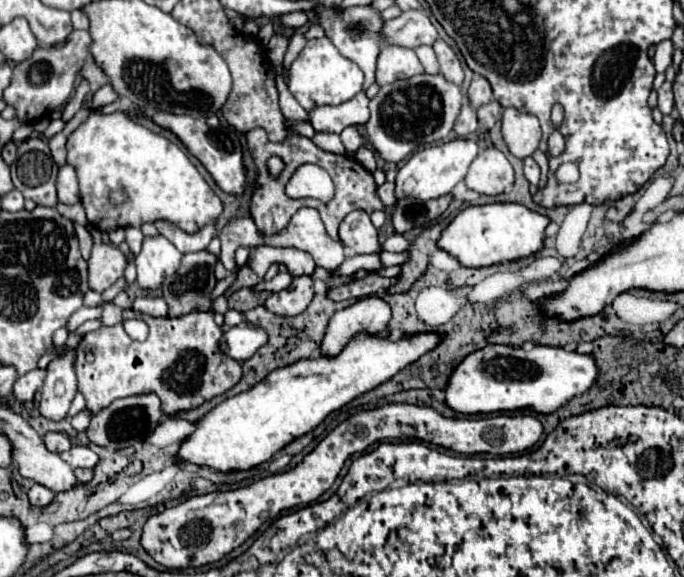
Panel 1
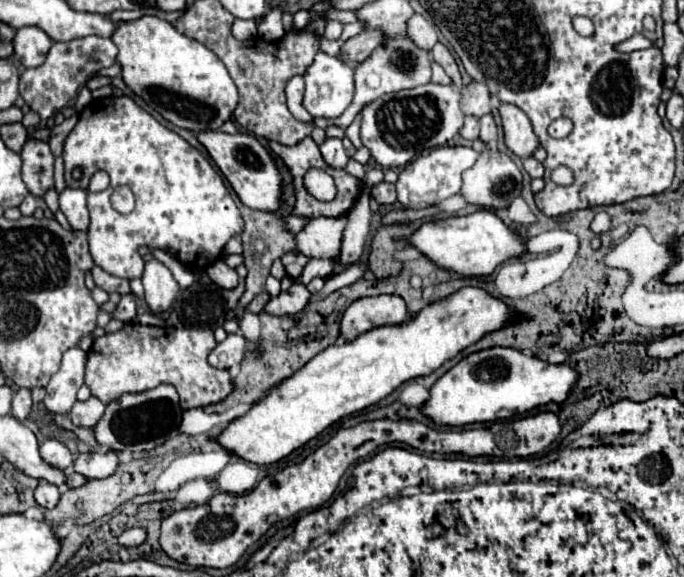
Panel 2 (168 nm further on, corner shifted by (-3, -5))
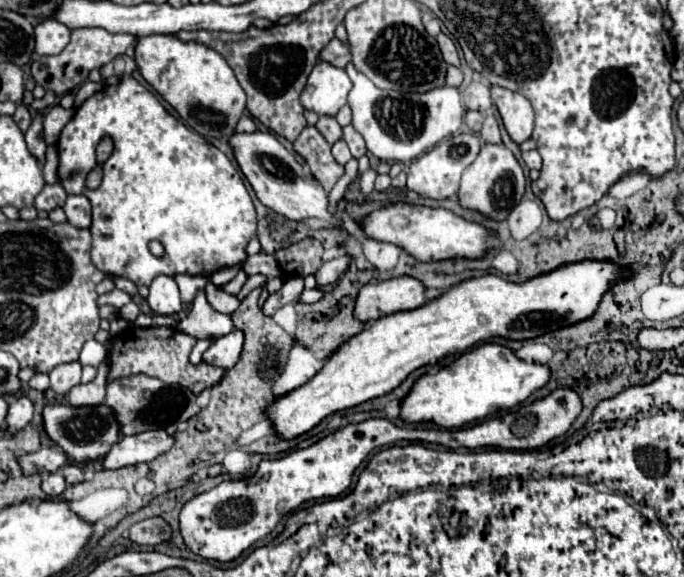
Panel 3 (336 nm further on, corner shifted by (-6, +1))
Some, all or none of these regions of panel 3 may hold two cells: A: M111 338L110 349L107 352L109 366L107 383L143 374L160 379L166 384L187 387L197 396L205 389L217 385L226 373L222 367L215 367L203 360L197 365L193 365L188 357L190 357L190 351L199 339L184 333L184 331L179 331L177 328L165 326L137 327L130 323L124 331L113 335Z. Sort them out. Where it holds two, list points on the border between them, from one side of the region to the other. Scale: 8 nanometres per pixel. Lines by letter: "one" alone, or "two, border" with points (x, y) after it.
A: one

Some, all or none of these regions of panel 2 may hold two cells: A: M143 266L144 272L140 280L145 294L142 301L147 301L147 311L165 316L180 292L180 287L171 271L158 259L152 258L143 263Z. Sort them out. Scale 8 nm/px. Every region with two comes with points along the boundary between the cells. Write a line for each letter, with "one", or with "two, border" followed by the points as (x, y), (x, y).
A: one

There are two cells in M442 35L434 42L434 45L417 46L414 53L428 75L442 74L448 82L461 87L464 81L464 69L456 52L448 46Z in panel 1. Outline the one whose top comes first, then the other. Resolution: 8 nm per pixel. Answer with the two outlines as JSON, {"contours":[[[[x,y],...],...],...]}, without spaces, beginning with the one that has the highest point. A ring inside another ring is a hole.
{"contours":[[[[442,35],[433,45],[434,53],[436,53],[439,62],[439,74],[442,74],[448,82],[453,82],[461,87],[465,78],[464,69],[458,56],[456,56],[456,52],[448,45],[442,40]]],[[[433,45],[417,46],[414,53],[422,63],[425,73],[428,75],[439,73],[439,62],[436,53],[434,53]]]]}

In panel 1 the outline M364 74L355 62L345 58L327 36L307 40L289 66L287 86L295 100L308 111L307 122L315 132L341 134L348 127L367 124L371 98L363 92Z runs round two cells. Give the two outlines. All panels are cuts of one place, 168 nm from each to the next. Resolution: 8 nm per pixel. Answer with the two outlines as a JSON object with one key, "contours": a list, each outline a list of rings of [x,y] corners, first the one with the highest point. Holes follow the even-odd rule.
{"contours":[[[[327,36],[307,40],[304,48],[289,66],[286,79],[289,92],[306,111],[315,106],[338,105],[351,100],[363,90],[364,80],[360,67],[342,56]]],[[[361,91],[342,104],[315,106],[308,111],[307,122],[315,132],[341,134],[345,128],[367,124],[370,100],[366,92]]]]}

